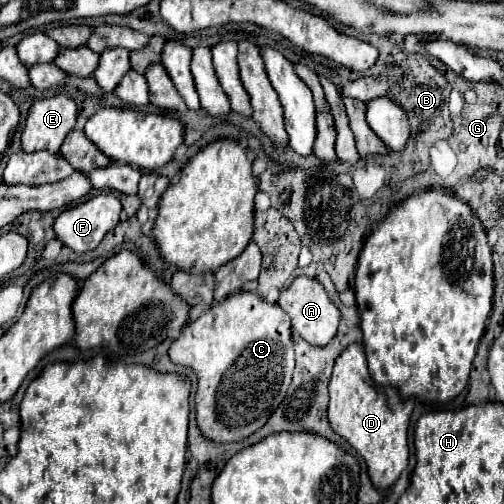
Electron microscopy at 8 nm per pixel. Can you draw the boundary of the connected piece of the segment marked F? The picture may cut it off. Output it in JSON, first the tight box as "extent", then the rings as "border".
{"extent":[55,193,121,253],"border":[[[105,193],[105,195],[95,195],[89,201],[75,205],[71,209],[65,209],[57,219],[55,219],[55,233],[57,239],[67,245],[69,249],[73,249],[75,253],[87,253],[91,249],[95,249],[101,239],[105,237],[105,233],[109,233],[117,223],[119,223],[119,213],[121,213],[121,201],[117,195],[113,193]]]}

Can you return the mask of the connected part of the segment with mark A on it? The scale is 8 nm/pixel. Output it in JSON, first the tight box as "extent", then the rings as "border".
{"extent":[279,277,339,345],"border":[[[297,277],[291,287],[287,287],[279,301],[281,309],[291,317],[291,327],[295,333],[299,333],[307,343],[311,345],[325,345],[333,339],[333,335],[337,333],[337,325],[339,325],[339,309],[333,305],[333,301],[327,297],[323,285],[317,279],[311,277]]]}

